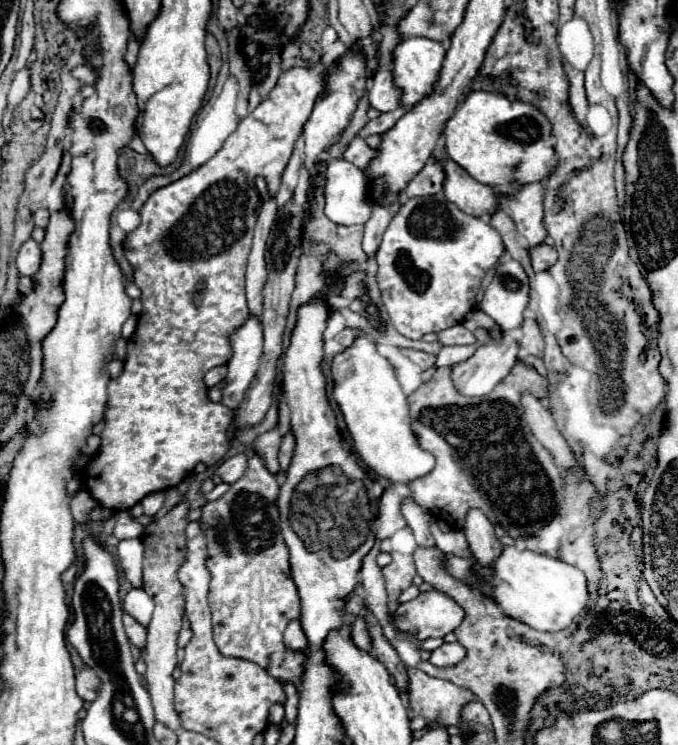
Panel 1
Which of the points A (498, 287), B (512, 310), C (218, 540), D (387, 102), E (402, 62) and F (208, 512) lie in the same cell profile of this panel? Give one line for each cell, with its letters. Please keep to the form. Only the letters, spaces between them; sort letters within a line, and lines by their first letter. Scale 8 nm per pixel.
A B
C F
D
E

